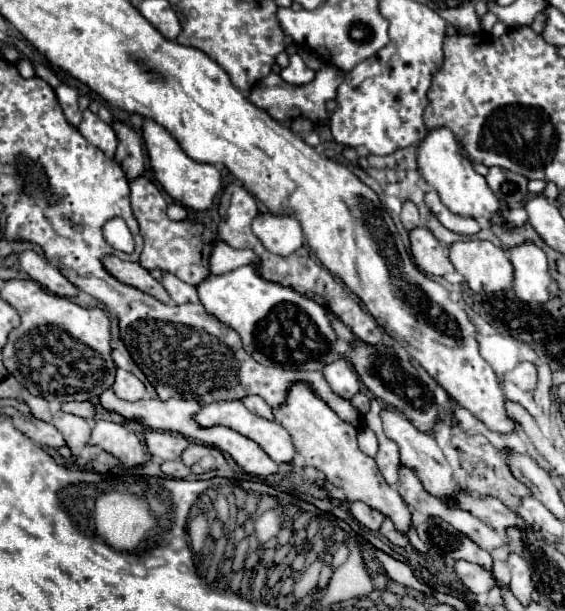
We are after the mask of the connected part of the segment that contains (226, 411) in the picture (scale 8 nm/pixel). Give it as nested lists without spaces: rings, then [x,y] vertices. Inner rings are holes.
[[[219,401],[219,403],[213,403],[213,405],[203,405],[195,417],[199,427],[203,429],[211,429],[211,427],[217,427],[217,425],[223,425],[223,427],[231,427],[233,431],[239,431],[241,435],[249,437],[251,441],[255,441],[275,463],[289,463],[293,461],[293,457],[297,455],[295,451],[295,445],[287,433],[285,427],[281,427],[279,423],[275,421],[267,421],[255,413],[251,413],[241,401]]]

